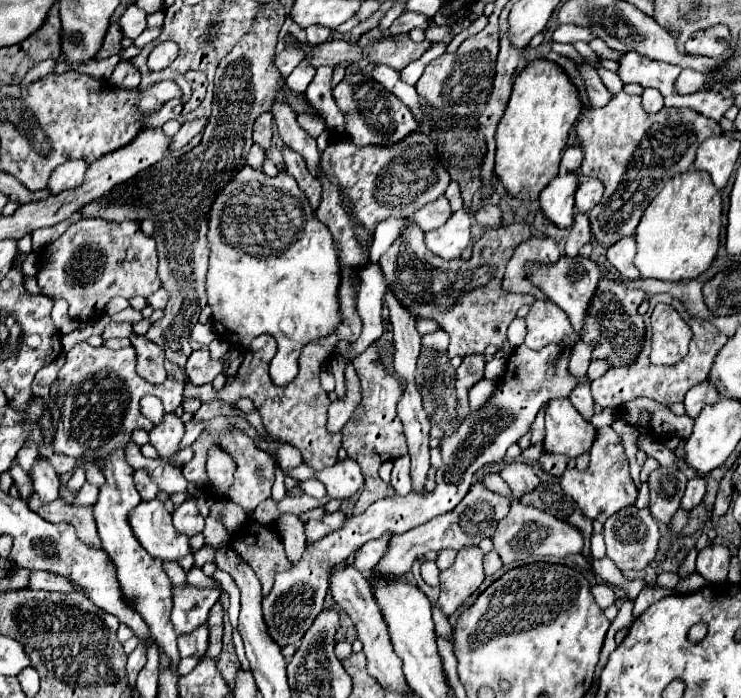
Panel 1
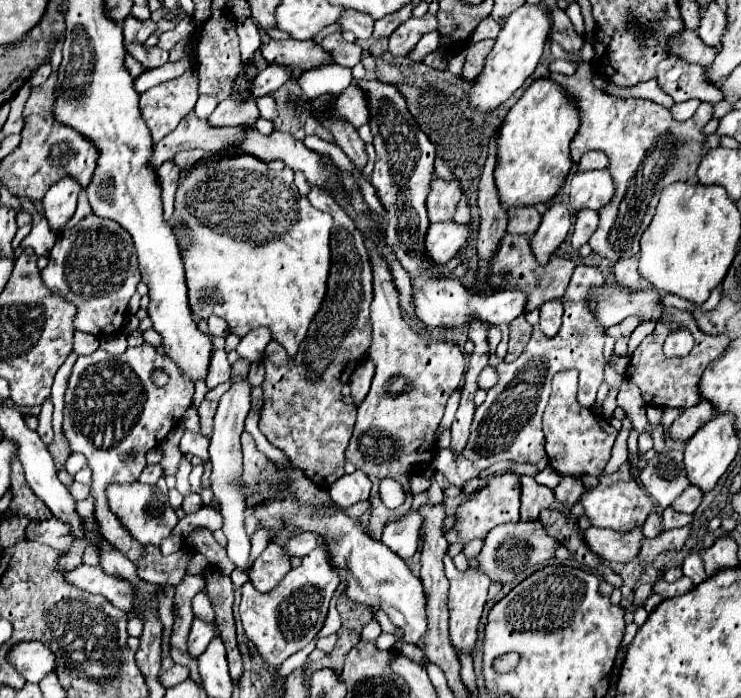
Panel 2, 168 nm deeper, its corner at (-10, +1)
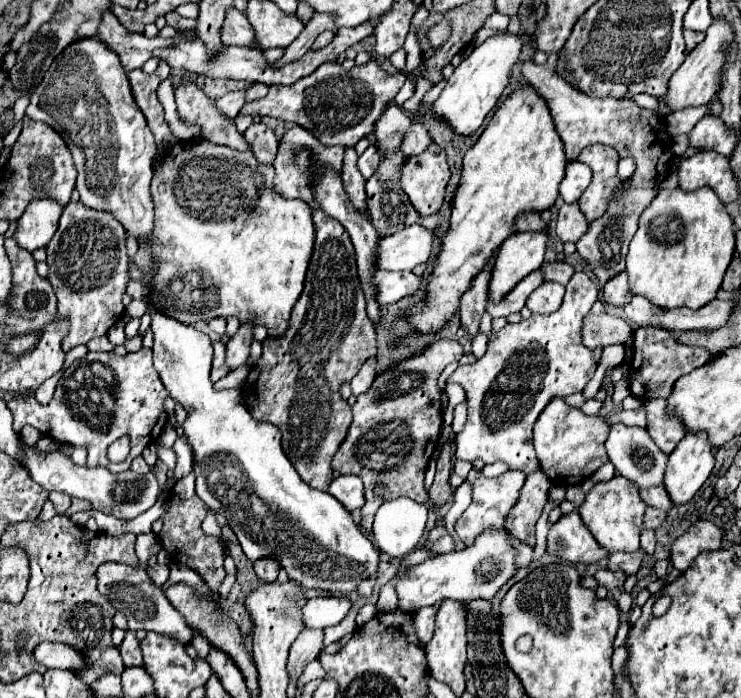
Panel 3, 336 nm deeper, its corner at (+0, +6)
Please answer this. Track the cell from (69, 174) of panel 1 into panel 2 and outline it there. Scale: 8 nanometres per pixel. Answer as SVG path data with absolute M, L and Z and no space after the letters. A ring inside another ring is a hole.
M64 177L56 185L52 185L44 195L42 199L44 217L54 233L58 233L72 219L76 211L78 193L80 193L80 185L72 177Z

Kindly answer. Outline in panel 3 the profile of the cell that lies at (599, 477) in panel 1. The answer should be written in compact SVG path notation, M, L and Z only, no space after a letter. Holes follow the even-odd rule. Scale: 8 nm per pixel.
M614 476L608 482L598 482L594 488L586 494L584 504L578 508L578 514L598 540L602 548L612 552L634 552L640 548L640 528L642 528L642 516L646 510L646 502L640 498L638 488L626 480L624 476Z

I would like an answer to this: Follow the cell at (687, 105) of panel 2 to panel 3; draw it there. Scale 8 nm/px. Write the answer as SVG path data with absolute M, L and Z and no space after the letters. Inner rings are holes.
M696 106L696 108L684 108L678 112L672 112L666 122L670 124L670 134L672 136L680 136L680 134L688 134L696 122L708 114L706 106Z

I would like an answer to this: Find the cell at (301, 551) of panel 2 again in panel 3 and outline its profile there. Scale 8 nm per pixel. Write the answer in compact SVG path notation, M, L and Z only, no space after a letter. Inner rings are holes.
M258 558L258 560L254 562L254 572L256 572L256 576L258 576L260 580L270 582L270 580L274 580L274 578L278 576L278 572L280 572L280 562L278 562L276 558Z

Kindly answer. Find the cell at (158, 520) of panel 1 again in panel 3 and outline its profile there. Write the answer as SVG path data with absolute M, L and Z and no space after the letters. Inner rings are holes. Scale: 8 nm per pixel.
M26 446L26 464L30 476L46 490L58 490L66 492L68 496L76 496L82 500L88 500L94 510L100 510L104 514L110 514L118 520L134 520L138 514L146 512L154 506L156 498L160 496L160 486L156 480L156 466L148 474L136 474L132 470L122 474L112 474L106 468L86 468L86 466L74 466L70 456L62 454L60 450L48 452L44 456L36 454L32 446Z

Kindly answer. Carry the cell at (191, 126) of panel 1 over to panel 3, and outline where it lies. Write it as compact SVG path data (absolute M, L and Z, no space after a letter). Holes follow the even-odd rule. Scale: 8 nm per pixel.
M374 60L364 66L354 66L346 72L338 62L326 62L316 72L290 86L270 86L268 96L246 102L240 114L272 116L284 122L298 124L310 130L326 146L354 146L360 138L374 132L374 122L382 114L382 108L394 100L404 84L404 78L406 76L402 72L394 76L386 74Z

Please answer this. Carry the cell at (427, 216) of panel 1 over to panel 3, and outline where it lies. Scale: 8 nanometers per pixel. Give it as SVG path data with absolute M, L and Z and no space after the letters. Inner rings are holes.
M436 144L418 156L408 158L402 168L402 188L418 214L430 216L440 210L450 180L446 154Z

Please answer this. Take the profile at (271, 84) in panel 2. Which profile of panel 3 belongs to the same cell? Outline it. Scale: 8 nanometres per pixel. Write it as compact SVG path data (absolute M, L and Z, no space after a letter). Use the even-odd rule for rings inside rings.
M230 90L226 92L222 98L216 100L218 108L222 108L222 112L226 112L226 116L230 118L236 118L238 116L238 108L242 108L242 104L246 102L246 90Z

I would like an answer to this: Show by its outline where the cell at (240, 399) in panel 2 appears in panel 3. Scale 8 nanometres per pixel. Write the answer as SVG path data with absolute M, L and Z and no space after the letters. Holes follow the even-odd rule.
M242 324L236 336L232 336L226 344L226 366L228 372L240 368L246 364L250 354L250 342L252 342L252 324Z

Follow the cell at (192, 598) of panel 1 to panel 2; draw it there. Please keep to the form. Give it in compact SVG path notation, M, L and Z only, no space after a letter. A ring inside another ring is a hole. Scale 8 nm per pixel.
M196 617L192 623L192 629L190 629L190 637L188 637L188 655L198 659L214 635L216 635L216 625L204 623L202 619Z

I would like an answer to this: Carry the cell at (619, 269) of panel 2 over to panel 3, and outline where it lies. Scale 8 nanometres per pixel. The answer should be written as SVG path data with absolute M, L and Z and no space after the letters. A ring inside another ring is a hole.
M620 272L616 276L612 276L604 286L602 286L602 296L604 296L604 302L612 304L612 306L624 306L630 302L632 298L632 292L630 292L630 286L628 286L628 274L626 272Z

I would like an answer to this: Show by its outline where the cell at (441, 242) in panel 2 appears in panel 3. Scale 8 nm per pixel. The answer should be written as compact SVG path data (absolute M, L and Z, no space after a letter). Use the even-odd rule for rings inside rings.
M420 222L396 232L394 236L380 238L380 270L412 270L430 258L434 230L424 228Z

